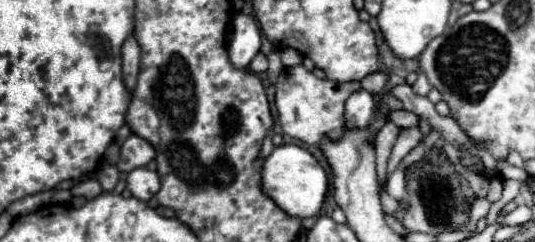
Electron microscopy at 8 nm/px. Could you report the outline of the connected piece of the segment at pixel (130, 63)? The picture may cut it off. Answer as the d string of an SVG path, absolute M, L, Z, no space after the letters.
M129 36L121 48L123 54L123 82L127 90L133 90L137 84L137 74L139 74L139 58L141 58L141 48L133 36Z

